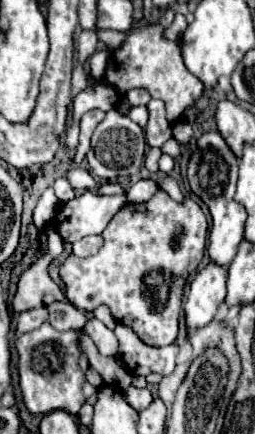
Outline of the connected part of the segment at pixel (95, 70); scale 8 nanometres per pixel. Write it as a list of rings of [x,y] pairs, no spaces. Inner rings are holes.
[[[106,50],[96,51],[88,60],[90,74],[94,79],[101,80],[110,59],[110,53]]]

